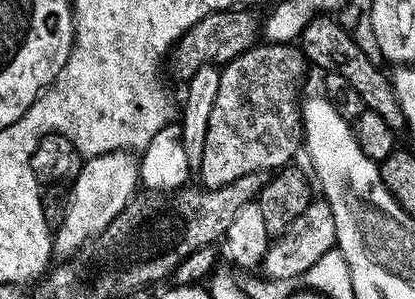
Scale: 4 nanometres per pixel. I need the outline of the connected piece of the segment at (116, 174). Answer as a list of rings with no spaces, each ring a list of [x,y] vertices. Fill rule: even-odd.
[[[114,150],[84,161],[78,176],[72,181],[65,220],[57,227],[53,234],[53,254],[56,259],[68,258],[71,254],[82,251],[84,244],[94,235],[99,234],[123,210],[125,204],[135,196],[140,183],[138,159],[130,152]]]

